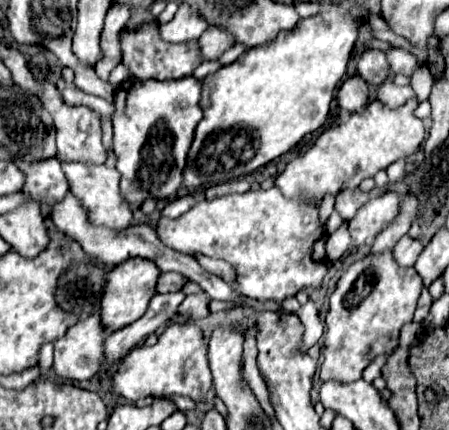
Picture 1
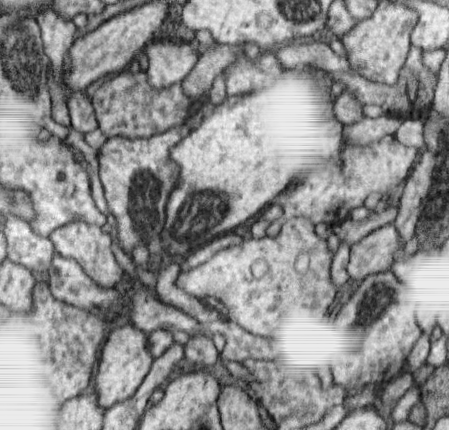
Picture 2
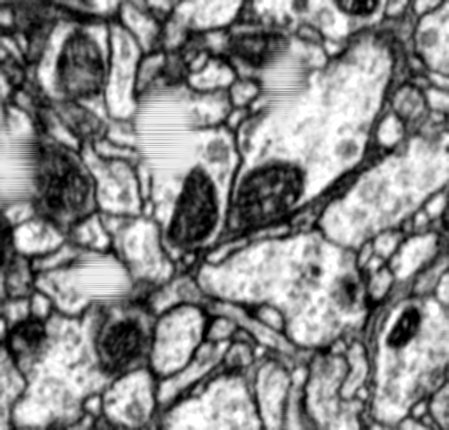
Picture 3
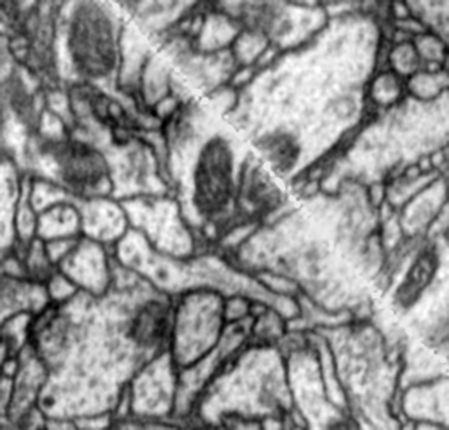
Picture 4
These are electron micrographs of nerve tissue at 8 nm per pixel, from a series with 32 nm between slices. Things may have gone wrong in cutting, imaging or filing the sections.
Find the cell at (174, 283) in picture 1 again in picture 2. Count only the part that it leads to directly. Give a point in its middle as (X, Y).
(159, 341)

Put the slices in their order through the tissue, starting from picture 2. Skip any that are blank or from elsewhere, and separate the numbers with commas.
2, 4, 1, 3

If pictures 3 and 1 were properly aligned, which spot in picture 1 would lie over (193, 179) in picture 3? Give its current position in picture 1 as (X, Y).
(156, 130)

